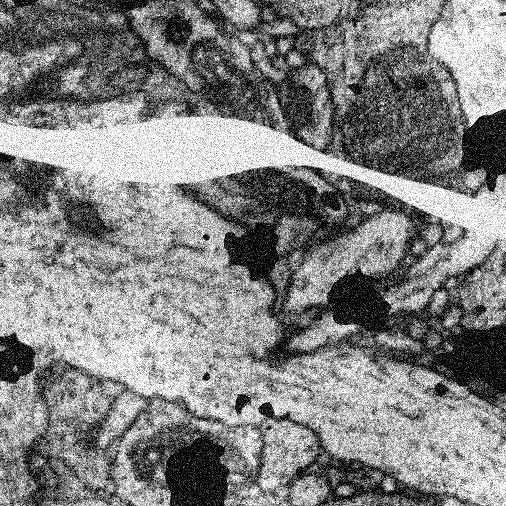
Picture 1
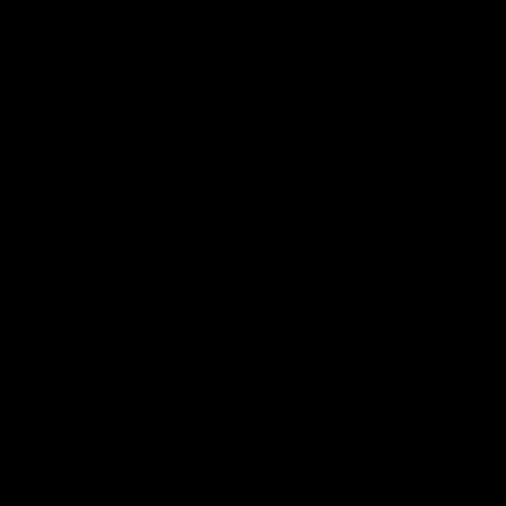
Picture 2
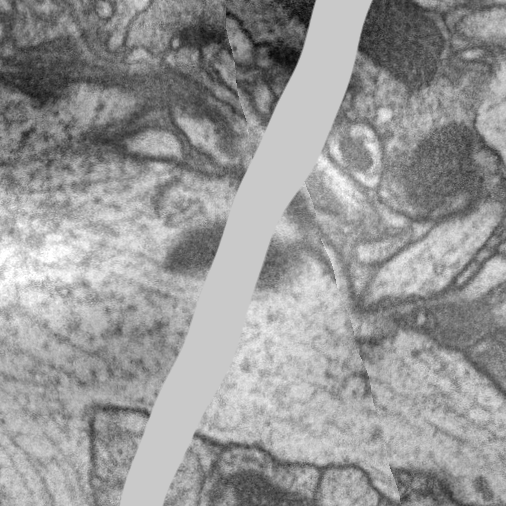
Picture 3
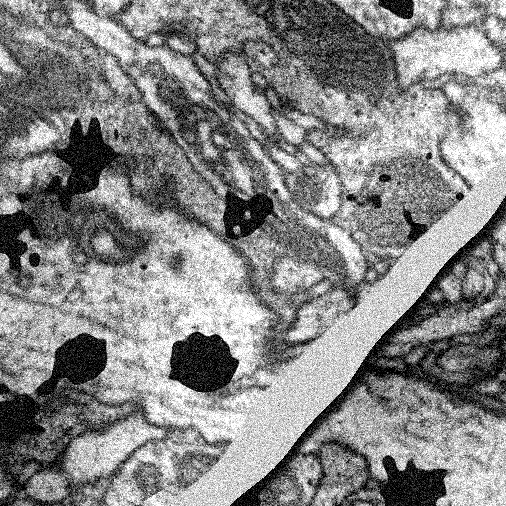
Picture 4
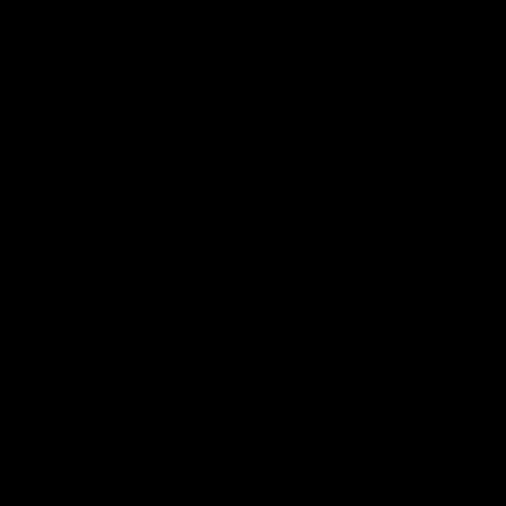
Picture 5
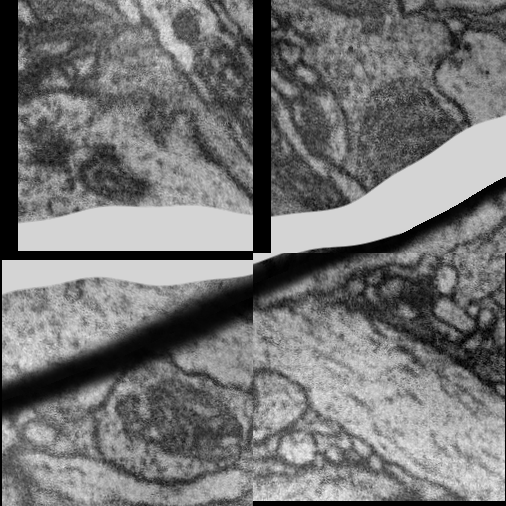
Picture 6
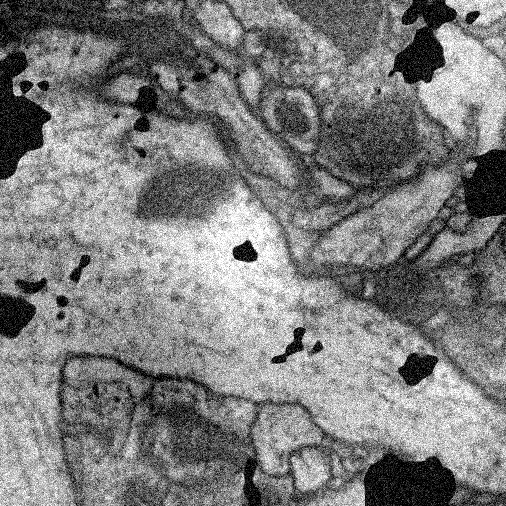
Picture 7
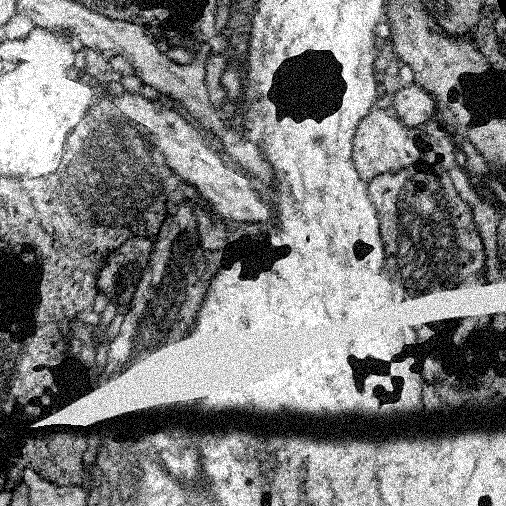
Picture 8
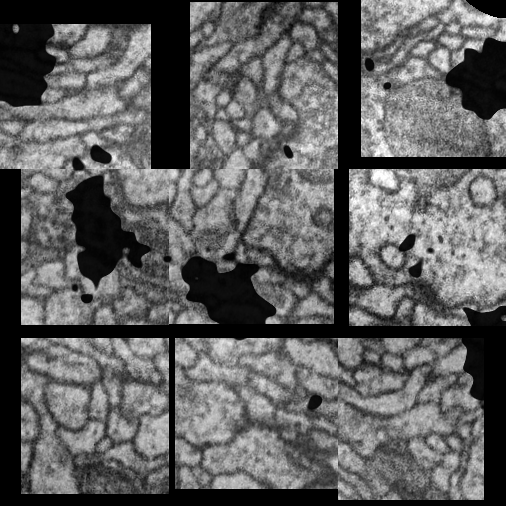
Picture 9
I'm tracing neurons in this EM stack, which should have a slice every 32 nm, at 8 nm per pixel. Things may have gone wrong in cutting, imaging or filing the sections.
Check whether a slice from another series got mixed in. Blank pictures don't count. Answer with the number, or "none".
9

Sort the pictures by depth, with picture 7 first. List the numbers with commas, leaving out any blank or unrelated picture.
7, 3, 8, 1, 6, 4

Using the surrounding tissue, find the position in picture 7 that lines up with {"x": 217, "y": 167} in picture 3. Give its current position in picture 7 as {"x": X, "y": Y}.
{"x": 188, "y": 113}

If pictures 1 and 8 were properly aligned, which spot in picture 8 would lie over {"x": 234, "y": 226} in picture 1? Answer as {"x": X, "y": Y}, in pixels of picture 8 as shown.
{"x": 216, "y": 291}

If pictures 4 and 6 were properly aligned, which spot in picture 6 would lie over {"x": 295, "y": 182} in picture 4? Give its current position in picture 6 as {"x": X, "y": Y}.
{"x": 302, "y": 121}

